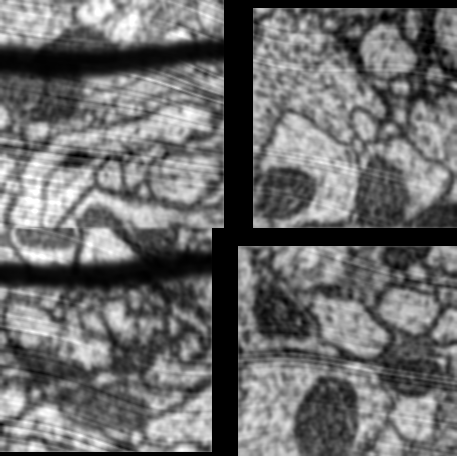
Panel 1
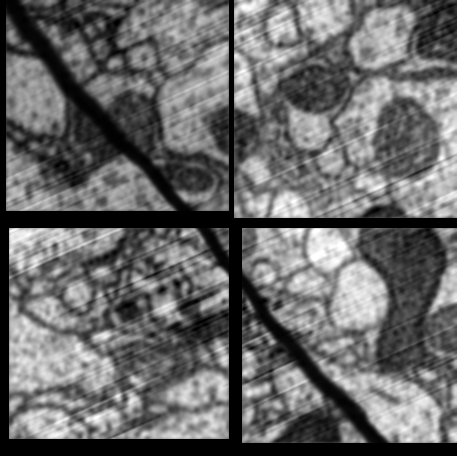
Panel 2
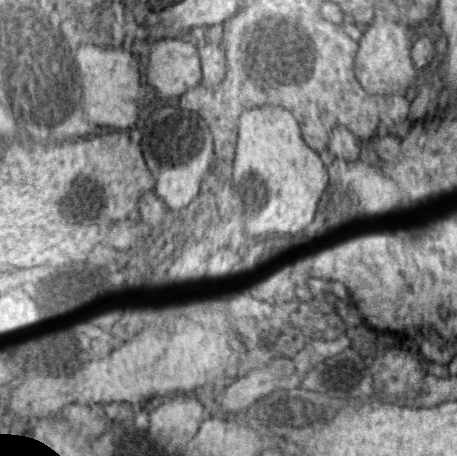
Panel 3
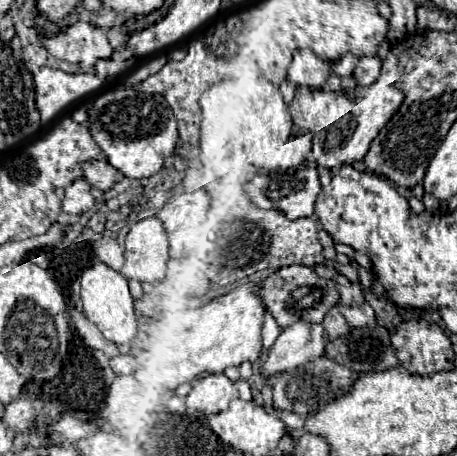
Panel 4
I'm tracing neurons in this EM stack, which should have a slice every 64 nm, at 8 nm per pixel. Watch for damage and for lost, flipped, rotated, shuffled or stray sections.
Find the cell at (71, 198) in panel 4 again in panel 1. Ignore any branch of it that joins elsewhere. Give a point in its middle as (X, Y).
(94, 11)

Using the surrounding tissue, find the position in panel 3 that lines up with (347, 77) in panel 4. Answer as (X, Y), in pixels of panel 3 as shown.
(375, 157)

